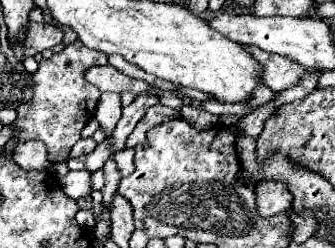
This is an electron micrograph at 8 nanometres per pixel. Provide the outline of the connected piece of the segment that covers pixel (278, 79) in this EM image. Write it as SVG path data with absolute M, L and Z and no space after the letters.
M245 46L245 48L255 56L255 60L261 62L263 84L275 92L287 90L299 84L305 74L315 72L315 68L303 68L303 64L297 64L295 60L287 60L283 56L275 56L273 52L263 52L261 48L255 48L255 46Z

